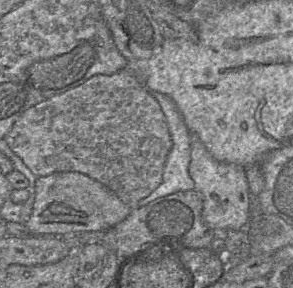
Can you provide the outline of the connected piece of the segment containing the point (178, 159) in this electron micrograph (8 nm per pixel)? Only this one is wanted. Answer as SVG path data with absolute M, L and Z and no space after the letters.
M148 91L154 97L167 119L172 148L167 156L161 184L147 197L137 202L142 207L151 201L179 191L193 190L195 182L189 174L191 161L191 132L174 101L167 95Z

